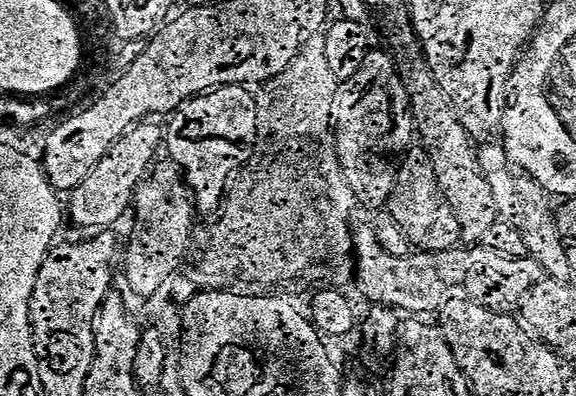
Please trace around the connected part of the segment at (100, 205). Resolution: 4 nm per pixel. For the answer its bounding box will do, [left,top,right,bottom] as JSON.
[67,123,163,231]

